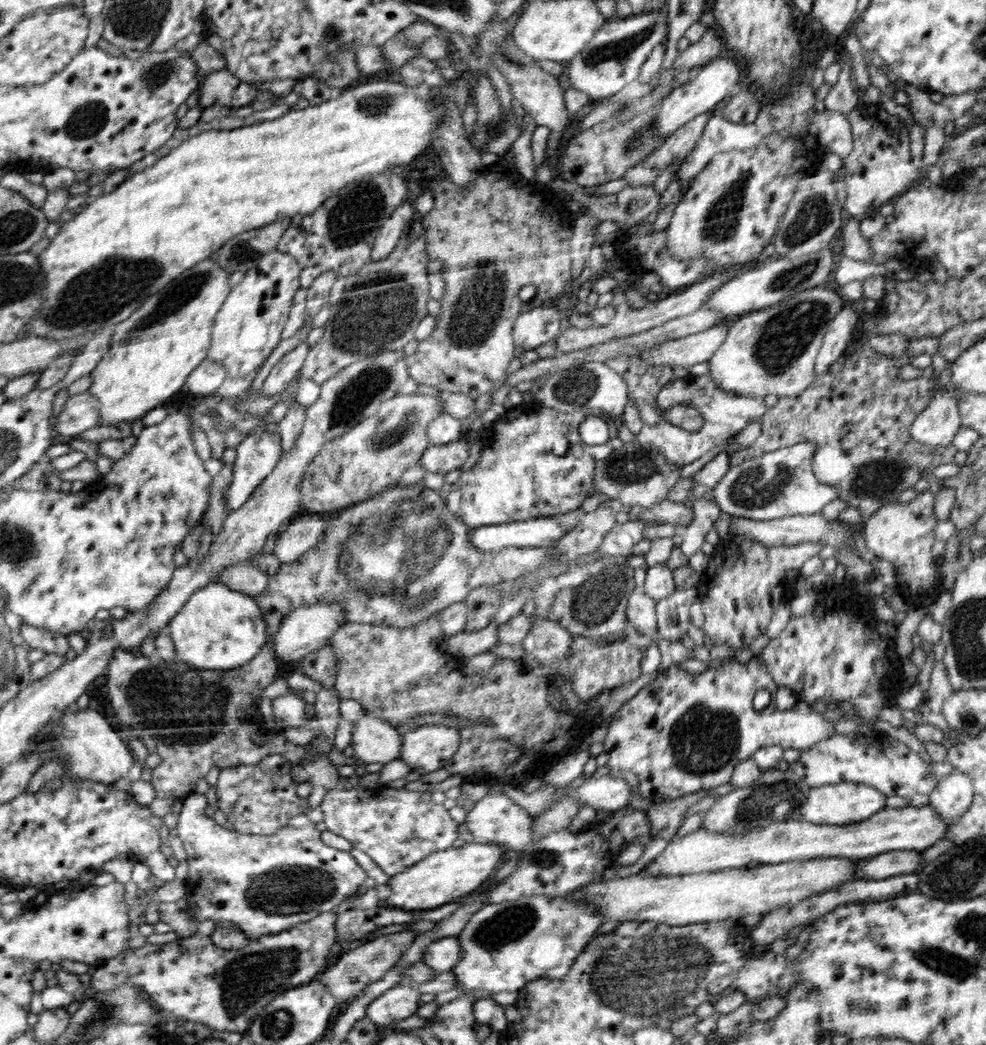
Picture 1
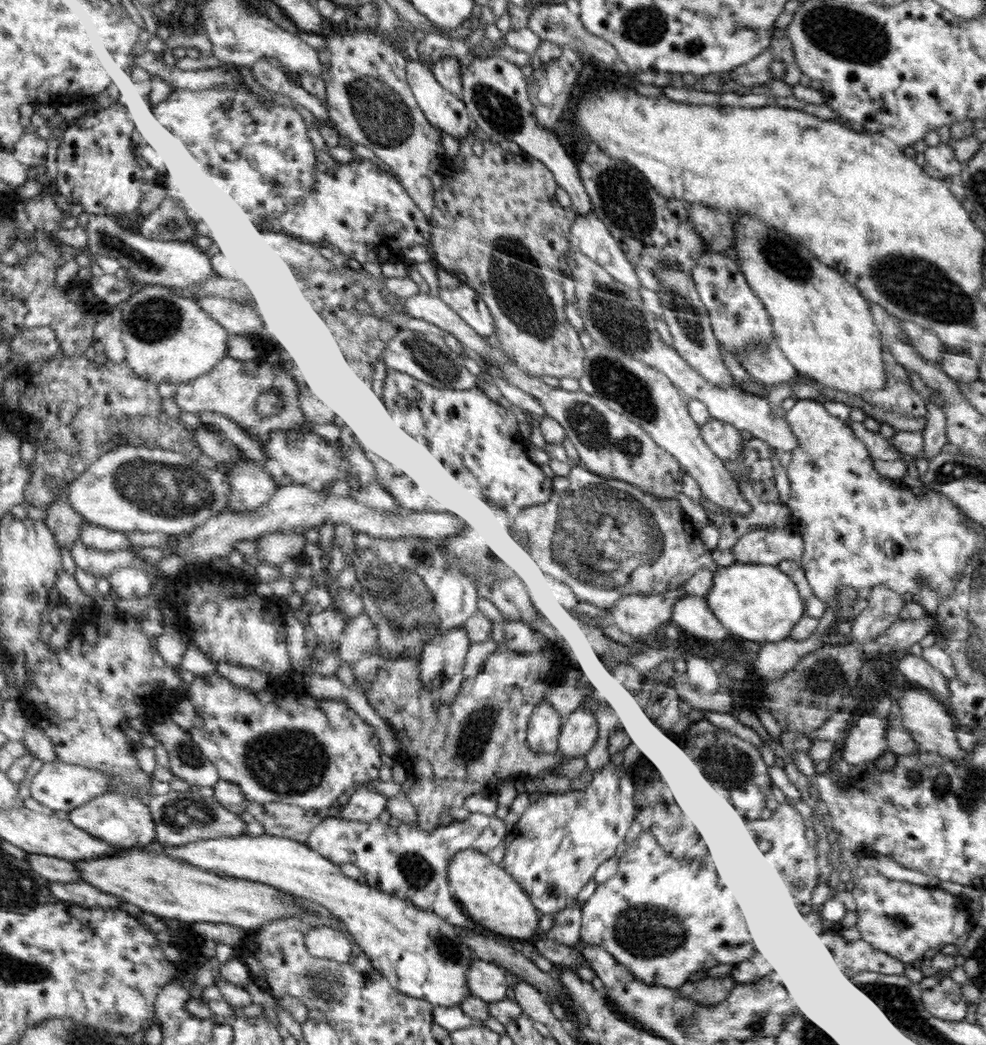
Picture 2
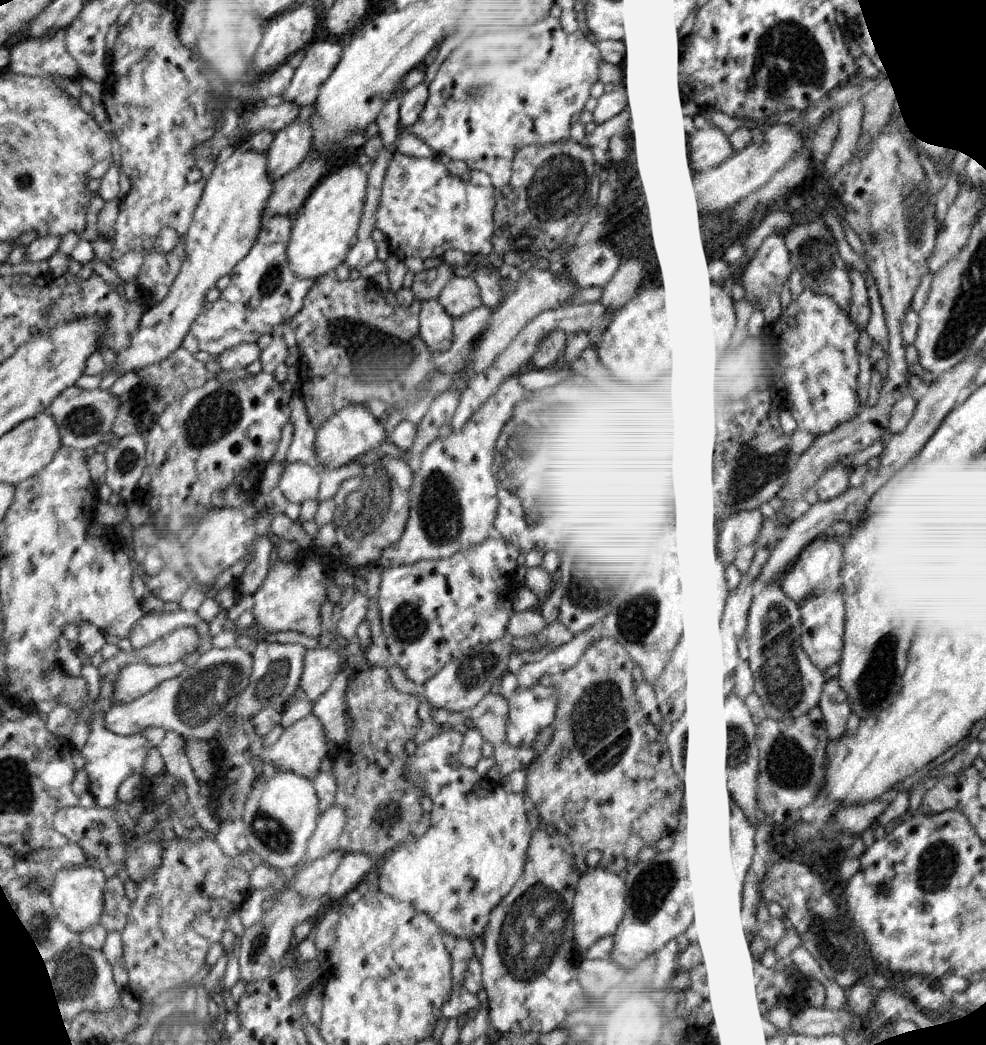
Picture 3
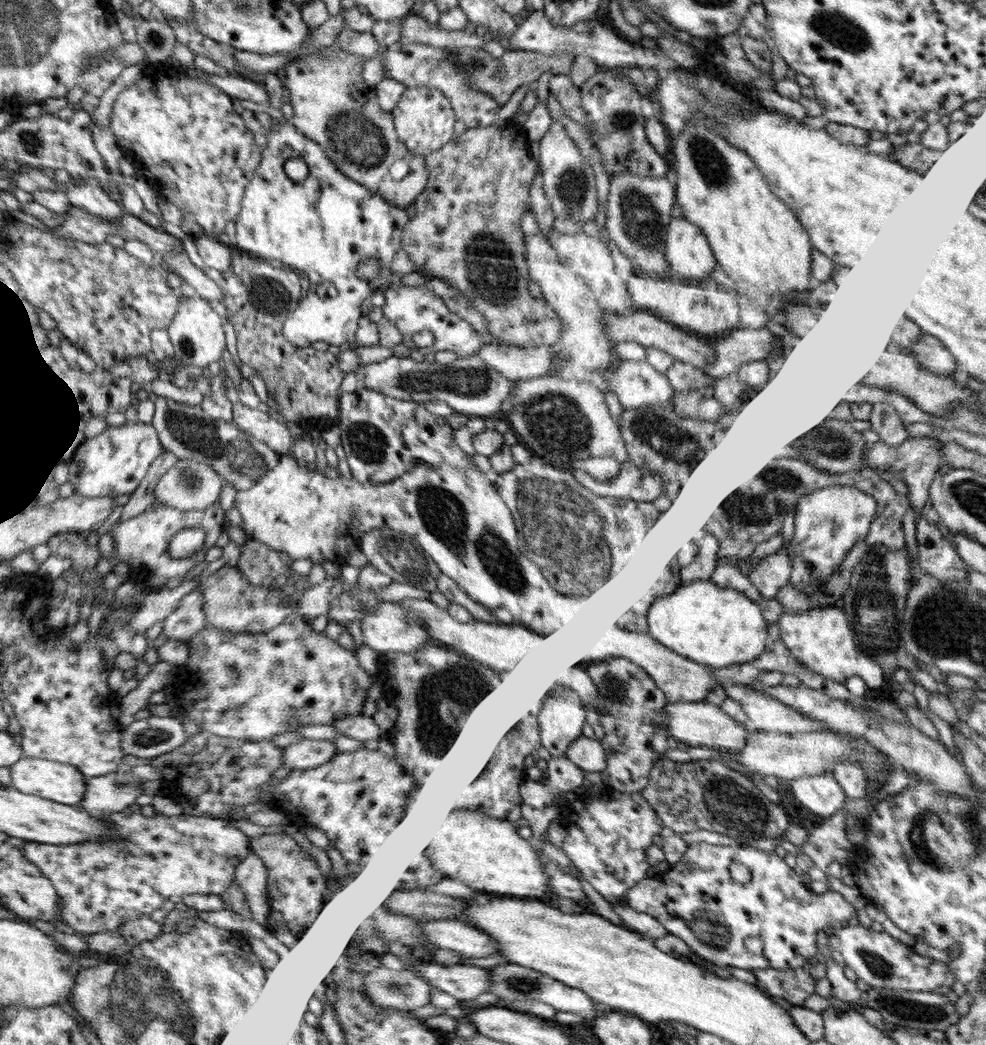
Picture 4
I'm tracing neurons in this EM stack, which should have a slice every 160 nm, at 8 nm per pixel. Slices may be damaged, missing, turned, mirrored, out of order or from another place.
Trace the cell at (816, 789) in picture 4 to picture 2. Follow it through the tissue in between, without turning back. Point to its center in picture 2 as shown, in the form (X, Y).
(867, 742)

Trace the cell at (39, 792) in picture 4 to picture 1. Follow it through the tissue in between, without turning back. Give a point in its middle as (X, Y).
(844, 804)

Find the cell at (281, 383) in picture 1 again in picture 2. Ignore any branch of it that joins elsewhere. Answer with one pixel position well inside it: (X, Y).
(692, 339)

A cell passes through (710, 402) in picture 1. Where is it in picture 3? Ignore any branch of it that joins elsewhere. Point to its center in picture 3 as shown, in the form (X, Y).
(300, 748)

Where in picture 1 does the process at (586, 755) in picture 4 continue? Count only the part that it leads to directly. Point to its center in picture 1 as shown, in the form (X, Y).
(376, 743)

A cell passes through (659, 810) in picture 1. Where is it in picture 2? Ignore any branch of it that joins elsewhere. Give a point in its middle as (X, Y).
(280, 820)

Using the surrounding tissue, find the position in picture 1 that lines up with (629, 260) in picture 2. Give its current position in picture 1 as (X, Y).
(360, 252)

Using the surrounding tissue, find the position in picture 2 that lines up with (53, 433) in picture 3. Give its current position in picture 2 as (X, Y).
(133, 820)

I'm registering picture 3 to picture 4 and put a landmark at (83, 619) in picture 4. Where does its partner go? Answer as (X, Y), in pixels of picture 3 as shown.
(83, 624)

